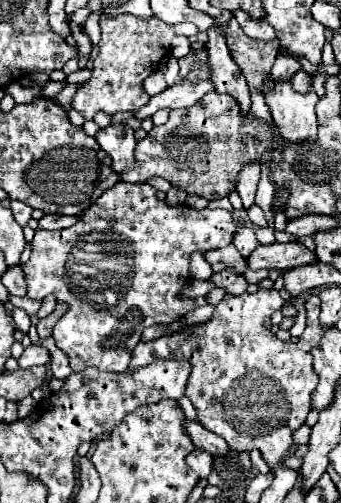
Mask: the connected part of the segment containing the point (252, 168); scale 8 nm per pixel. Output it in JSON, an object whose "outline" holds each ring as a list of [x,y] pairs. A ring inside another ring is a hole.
{"outline":[[[246,162],[238,174],[236,190],[244,202],[244,208],[250,208],[254,204],[254,194],[256,186],[260,180],[260,164],[258,162]]]}

